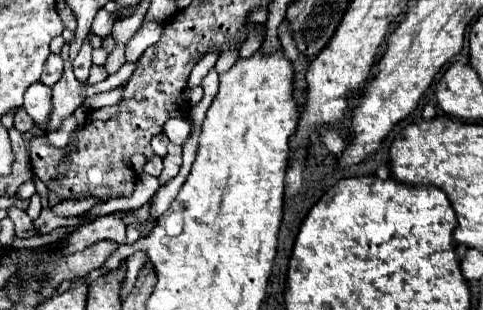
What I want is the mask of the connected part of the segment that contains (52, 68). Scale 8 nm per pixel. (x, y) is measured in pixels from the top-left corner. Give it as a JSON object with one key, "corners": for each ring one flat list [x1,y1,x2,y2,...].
{"corners":[[50,54,50,58,46,60,40,82,46,84,46,86,54,86,60,78,62,78,62,56,60,54]]}

